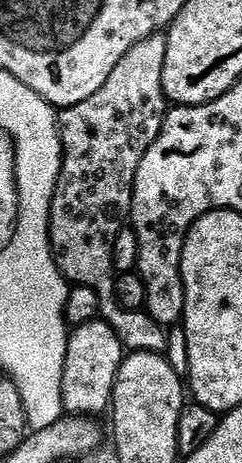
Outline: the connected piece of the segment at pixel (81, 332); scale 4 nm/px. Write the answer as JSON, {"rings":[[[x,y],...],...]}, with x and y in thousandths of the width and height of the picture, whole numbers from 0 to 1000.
{"rings":[[[434,693],[310,704],[273,734],[256,875],[306,901],[405,901],[455,879],[471,853],[479,806],[512,773],[504,739]]]}

